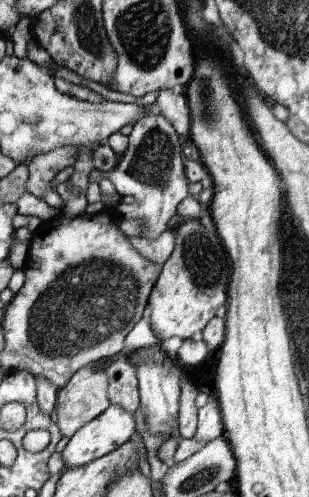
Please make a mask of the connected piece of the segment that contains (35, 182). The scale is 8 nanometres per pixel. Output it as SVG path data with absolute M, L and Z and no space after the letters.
M61 146L34 157L28 164L27 192L45 200L52 208L62 210L64 196L58 194L56 189L52 189L50 183L58 172L68 166L73 166L77 161L77 148L80 147Z

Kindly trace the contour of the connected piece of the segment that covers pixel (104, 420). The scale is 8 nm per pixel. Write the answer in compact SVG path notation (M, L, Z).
M110 405L102 414L94 420L79 428L69 439L62 453L65 469L71 469L80 465L88 464L113 450L122 446L135 432L135 418L132 413L124 410L121 406Z

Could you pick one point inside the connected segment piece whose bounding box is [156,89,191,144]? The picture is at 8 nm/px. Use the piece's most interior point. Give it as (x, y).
(174, 107)

